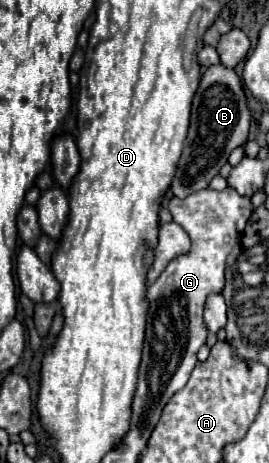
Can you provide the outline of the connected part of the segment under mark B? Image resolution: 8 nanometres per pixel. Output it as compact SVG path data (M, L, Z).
M224 65L208 67L200 79L200 87L192 101L190 131L184 141L184 151L170 187L172 195L184 199L190 193L206 189L210 181L220 173L230 153L246 143L248 129L250 129L250 109L242 77L234 69L228 69Z

